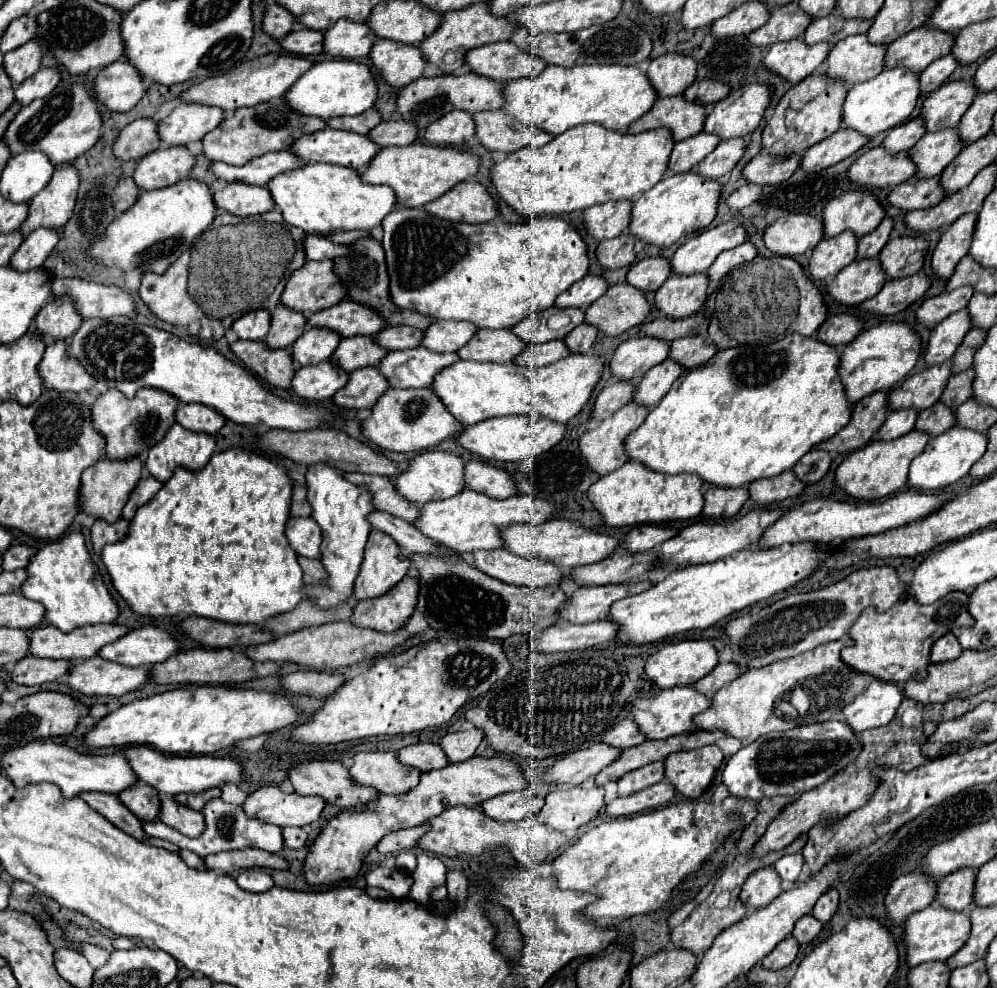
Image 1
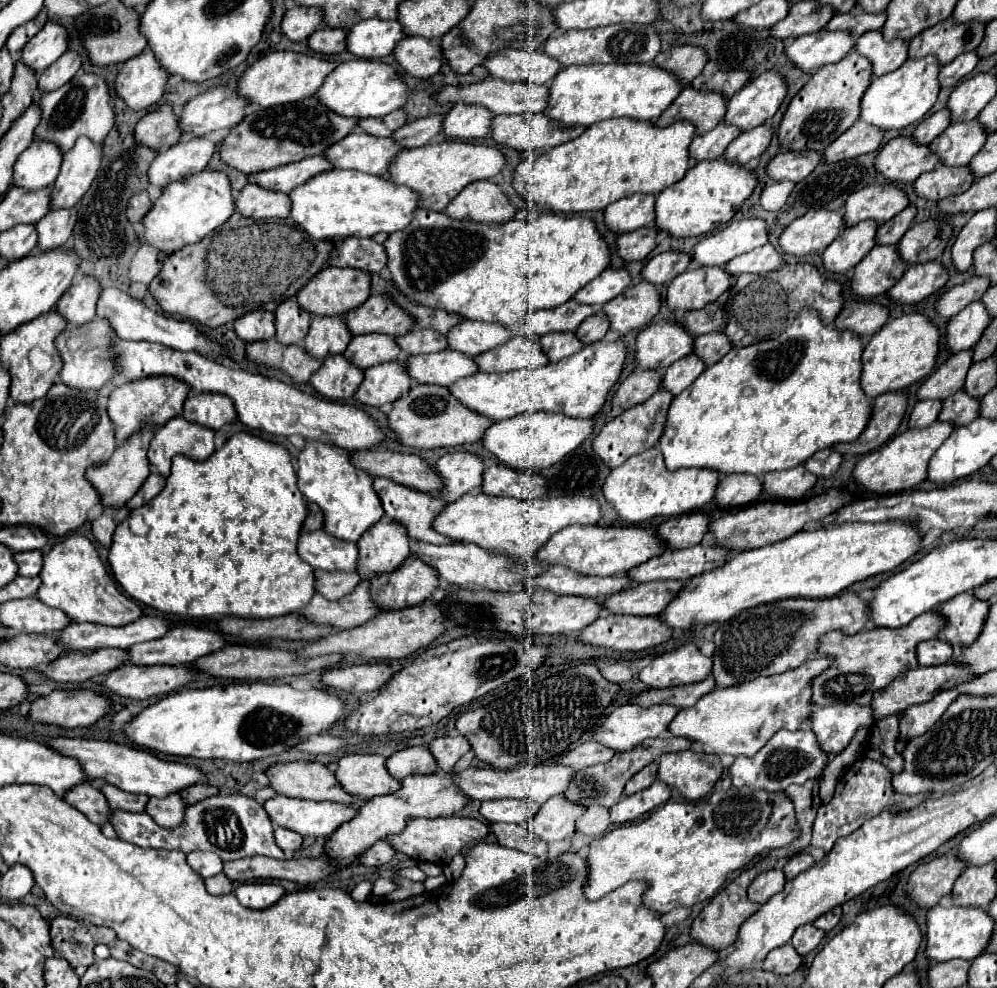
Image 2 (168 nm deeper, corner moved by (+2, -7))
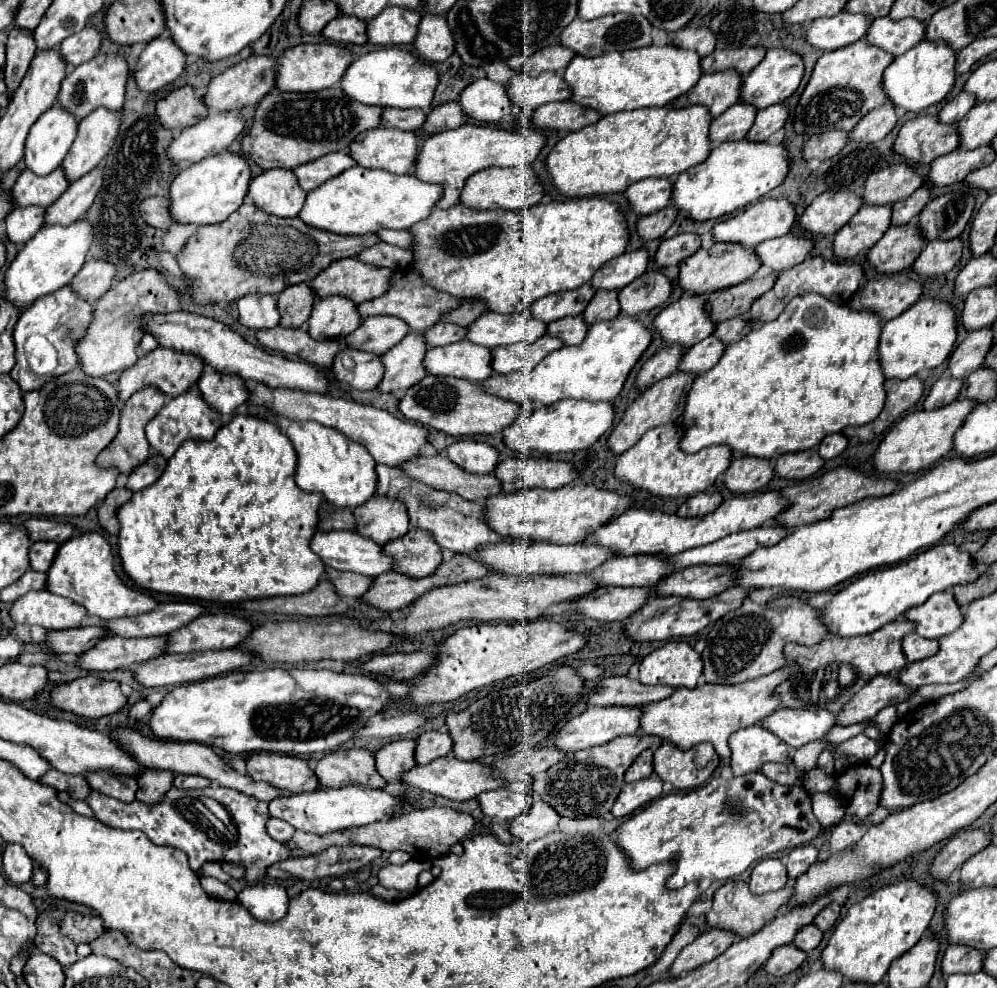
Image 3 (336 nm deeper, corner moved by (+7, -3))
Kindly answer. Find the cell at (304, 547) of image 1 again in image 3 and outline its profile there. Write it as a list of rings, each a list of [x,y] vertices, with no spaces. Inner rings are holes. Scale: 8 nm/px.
[[[354,531],[314,533],[310,549],[320,561],[338,571],[352,571],[366,577],[378,577],[390,571],[392,559],[382,553],[382,547],[370,539],[358,537]]]

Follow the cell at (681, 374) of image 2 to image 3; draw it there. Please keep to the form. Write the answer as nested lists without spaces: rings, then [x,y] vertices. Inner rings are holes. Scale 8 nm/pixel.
[[[710,335],[704,341],[688,347],[682,353],[680,363],[678,363],[678,371],[688,371],[690,375],[696,377],[696,375],[712,369],[718,363],[724,349],[726,349],[726,345],[718,339],[714,339],[714,335]]]

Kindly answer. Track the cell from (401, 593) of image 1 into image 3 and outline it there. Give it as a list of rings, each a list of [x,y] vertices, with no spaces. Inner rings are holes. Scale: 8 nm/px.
[[[410,529],[404,537],[386,543],[384,553],[392,557],[392,571],[412,579],[432,575],[442,563],[440,547],[422,529]]]

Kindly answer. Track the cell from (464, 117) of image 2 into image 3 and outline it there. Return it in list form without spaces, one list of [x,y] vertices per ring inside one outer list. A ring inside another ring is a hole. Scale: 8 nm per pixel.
[[[480,79],[466,87],[458,99],[462,113],[468,121],[490,125],[498,123],[502,117],[510,115],[510,99],[506,97],[504,83],[494,83],[488,79]]]

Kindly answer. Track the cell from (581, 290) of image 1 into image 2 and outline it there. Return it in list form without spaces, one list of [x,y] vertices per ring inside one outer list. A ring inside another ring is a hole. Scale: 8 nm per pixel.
[[[605,269],[599,277],[587,283],[577,291],[575,299],[587,305],[605,305],[607,301],[621,295],[631,283],[631,275],[627,269]]]

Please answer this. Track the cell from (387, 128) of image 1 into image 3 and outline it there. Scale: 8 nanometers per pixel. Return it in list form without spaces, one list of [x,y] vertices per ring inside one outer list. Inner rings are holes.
[[[454,101],[454,103],[444,103],[444,105],[430,109],[426,113],[426,121],[422,125],[422,131],[428,135],[434,135],[434,133],[442,133],[446,129],[456,129],[460,125],[464,125],[464,119],[462,119],[462,111],[458,107],[458,101]]]

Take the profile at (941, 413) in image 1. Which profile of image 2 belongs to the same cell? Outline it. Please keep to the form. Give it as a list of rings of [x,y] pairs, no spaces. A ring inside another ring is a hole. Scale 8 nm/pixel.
[[[963,389],[949,399],[943,401],[943,409],[939,413],[939,421],[951,421],[957,427],[969,425],[975,417],[979,417],[981,399],[967,395]]]

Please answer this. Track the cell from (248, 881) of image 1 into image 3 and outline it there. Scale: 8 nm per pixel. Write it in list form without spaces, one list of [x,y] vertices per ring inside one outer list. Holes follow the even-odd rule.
[[[258,883],[258,885],[250,885],[242,889],[236,901],[244,905],[252,913],[252,917],[260,921],[276,921],[286,915],[290,899],[284,887],[270,885],[270,883]]]

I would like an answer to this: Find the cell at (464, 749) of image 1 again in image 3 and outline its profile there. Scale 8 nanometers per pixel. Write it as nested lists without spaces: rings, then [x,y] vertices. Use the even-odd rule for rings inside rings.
[[[426,731],[418,737],[418,747],[416,747],[416,761],[420,765],[432,763],[438,757],[446,757],[452,751],[452,737],[442,731]]]

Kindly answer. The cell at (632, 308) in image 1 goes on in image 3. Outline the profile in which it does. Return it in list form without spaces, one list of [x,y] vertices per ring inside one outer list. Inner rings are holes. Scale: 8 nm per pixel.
[[[658,269],[648,271],[648,277],[638,277],[630,285],[620,289],[620,311],[630,317],[642,311],[650,311],[654,307],[660,307],[670,297],[670,291],[670,281]]]

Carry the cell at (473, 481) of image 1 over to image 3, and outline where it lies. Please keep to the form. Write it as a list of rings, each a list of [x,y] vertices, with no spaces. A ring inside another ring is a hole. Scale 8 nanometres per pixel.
[[[512,457],[504,459],[494,469],[502,491],[512,493],[520,489],[558,489],[576,479],[576,471],[562,461],[544,457]]]

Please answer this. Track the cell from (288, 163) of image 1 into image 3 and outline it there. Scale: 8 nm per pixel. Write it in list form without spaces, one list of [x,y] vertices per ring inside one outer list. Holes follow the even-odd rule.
[[[336,151],[336,153],[330,153],[330,155],[322,155],[310,163],[304,163],[304,165],[298,165],[292,169],[298,185],[304,189],[304,191],[310,191],[314,187],[318,187],[320,183],[324,183],[326,179],[346,171],[348,167],[356,165],[354,159],[348,155],[348,153],[342,153],[342,151]]]

